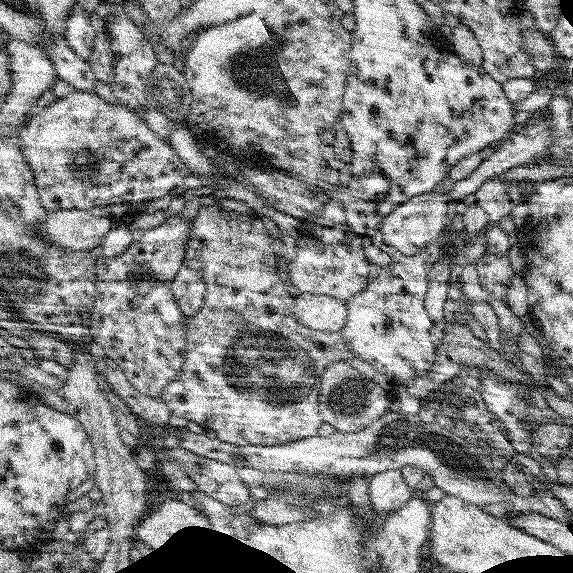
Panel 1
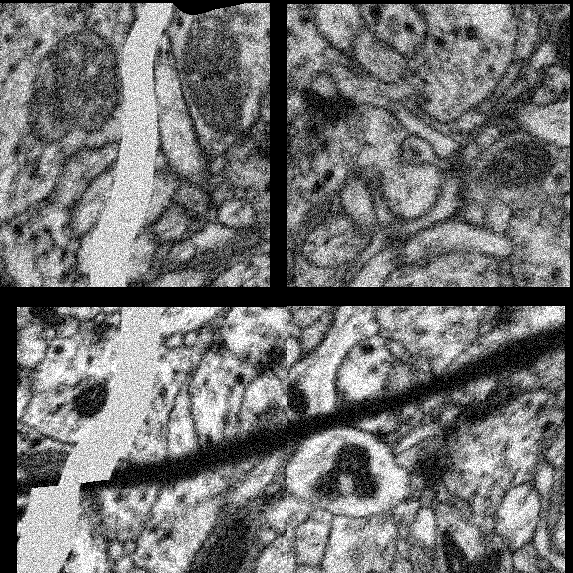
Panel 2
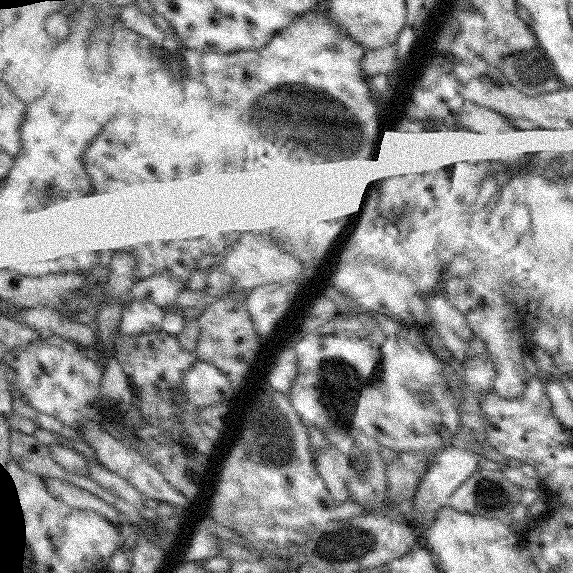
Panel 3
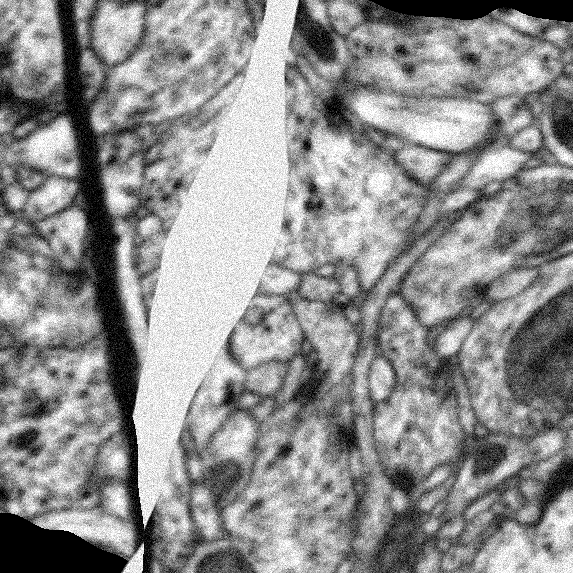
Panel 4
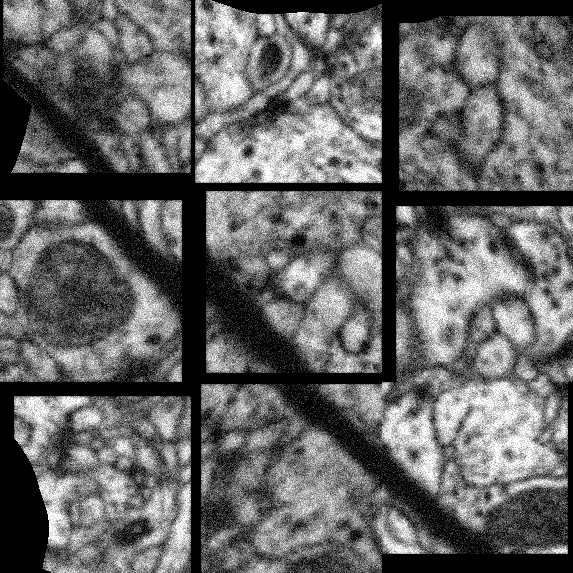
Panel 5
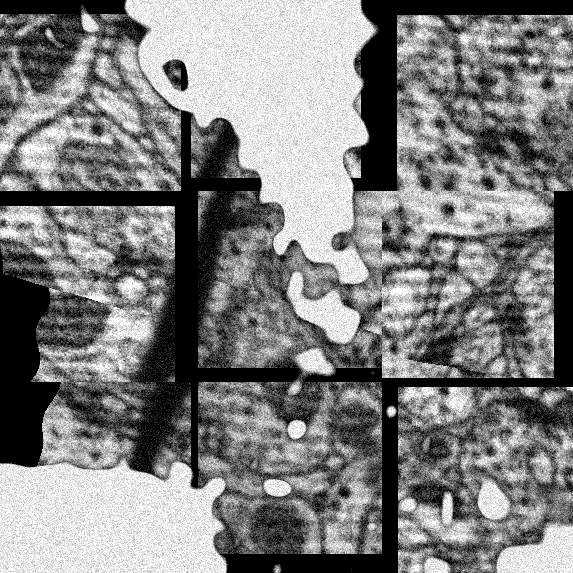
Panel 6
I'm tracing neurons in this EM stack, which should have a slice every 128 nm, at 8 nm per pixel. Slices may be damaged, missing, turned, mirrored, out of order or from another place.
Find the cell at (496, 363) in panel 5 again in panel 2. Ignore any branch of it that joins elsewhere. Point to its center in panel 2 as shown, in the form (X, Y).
(132, 262)

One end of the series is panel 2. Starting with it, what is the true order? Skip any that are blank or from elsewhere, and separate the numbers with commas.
2, 5, 4, 6, 1, 3

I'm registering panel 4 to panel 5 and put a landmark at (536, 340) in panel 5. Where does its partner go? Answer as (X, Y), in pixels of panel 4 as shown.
(45, 193)

